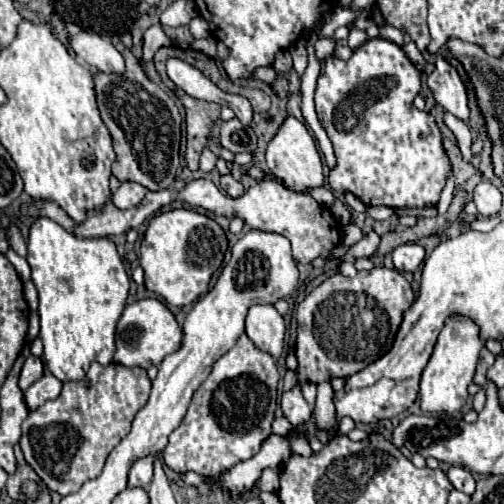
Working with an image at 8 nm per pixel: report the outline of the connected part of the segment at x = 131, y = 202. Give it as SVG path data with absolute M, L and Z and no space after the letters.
M122 182L120 188L116 190L116 194L112 196L112 202L116 208L120 210L128 210L138 206L138 202L142 202L142 198L146 196L146 188L136 184L136 182Z

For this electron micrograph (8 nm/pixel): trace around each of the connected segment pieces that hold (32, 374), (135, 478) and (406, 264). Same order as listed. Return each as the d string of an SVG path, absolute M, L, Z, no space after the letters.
M28 356L22 366L22 372L20 372L20 380L18 380L20 388L26 390L30 384L34 384L38 378L42 378L42 374L44 374L42 360L36 356Z
M144 456L136 460L128 472L128 486L146 488L152 480L152 462L154 462L154 456Z
M402 244L392 252L392 264L398 272L414 272L424 260L424 248L420 244Z

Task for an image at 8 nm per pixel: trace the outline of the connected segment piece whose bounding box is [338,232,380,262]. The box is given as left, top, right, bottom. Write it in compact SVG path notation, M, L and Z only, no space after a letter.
M368 232L362 240L358 240L356 244L352 244L348 248L348 252L342 258L338 258L338 260L340 262L354 262L354 258L368 258L378 248L378 242L380 242L380 236L376 232Z

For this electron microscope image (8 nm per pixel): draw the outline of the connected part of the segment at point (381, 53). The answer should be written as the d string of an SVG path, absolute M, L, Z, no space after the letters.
M372 38L368 42L364 42L360 48L354 50L354 54L348 58L348 60L340 60L336 56L328 56L324 60L324 66L322 66L322 72L318 76L318 86L316 86L316 96L314 96L314 102L316 102L316 114L318 114L318 120L322 124L322 128L326 130L332 146L334 146L334 156L336 156L336 166L330 168L330 176L328 176L328 182L332 186L332 190L336 192L352 192L356 194L366 206L390 206L390 208L424 208L424 206L436 206L438 200L440 200L440 194L444 190L444 184L446 184L446 172L450 170L450 164L448 164L448 158L446 158L446 152L442 148L442 134L440 134L440 128L436 126L436 120L428 114L428 112L422 112L422 110L416 110L412 100L418 96L420 92L420 72L414 68L414 64L408 60L408 56L404 54L404 50L400 46L396 46L394 42L388 42L384 38Z

